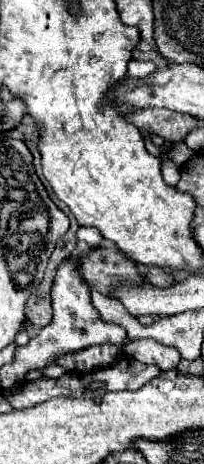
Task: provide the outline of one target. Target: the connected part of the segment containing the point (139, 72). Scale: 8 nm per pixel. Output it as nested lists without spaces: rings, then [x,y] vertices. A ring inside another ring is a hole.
[[[130,60],[128,64],[128,76],[130,78],[138,78],[138,80],[144,80],[146,76],[154,74],[156,72],[156,66],[152,62],[142,62],[142,60]]]

